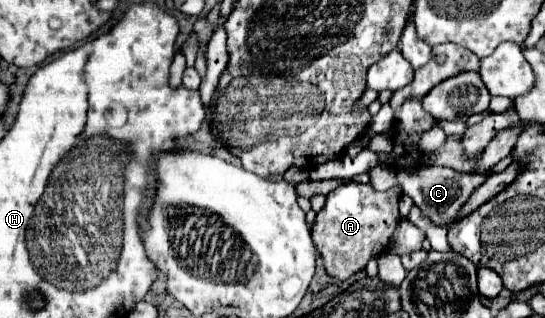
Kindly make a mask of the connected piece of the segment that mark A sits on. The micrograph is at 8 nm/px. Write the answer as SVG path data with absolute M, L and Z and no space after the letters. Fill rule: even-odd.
M352 181L342 183L340 187L336 187L326 197L324 209L316 215L316 223L312 227L312 239L314 239L318 255L324 261L324 269L330 277L334 277L338 281L344 281L344 279L352 277L354 273L362 271L374 255L380 255L388 249L390 237L392 237L396 225L400 223L400 215L398 215L398 199L400 197L402 197L402 189L390 189L390 191L380 193L370 183L362 185L362 183L352 183Z

